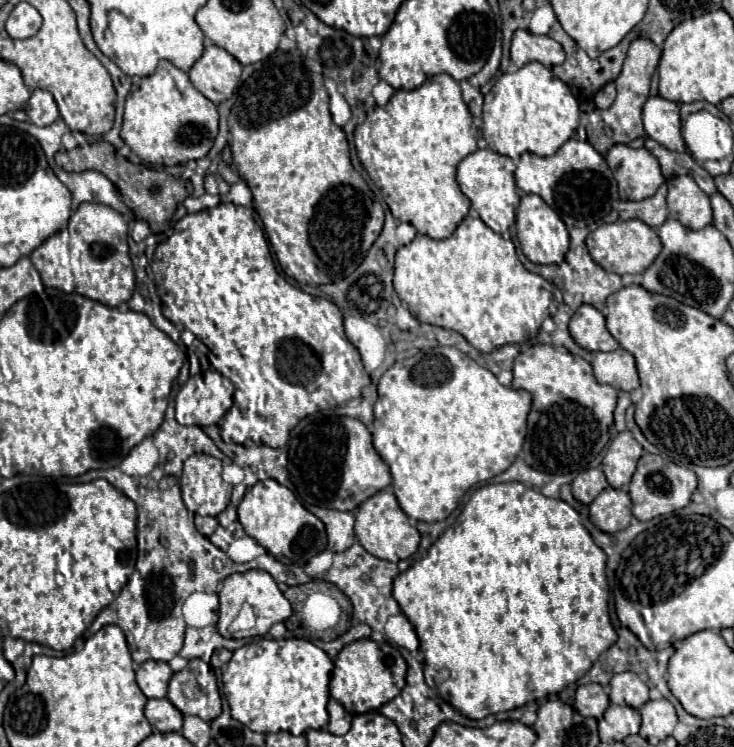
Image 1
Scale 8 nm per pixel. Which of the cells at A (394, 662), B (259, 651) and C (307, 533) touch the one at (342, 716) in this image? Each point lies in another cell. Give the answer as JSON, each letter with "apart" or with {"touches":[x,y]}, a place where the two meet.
{"A":{"touches":[342,706]},"B":{"touches":[327,712]},"C":"apart"}

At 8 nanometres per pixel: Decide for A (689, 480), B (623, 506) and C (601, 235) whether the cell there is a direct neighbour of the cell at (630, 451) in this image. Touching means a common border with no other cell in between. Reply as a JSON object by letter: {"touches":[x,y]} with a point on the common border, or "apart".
{"A":{"touches":[635,470]},"B":{"touches":[617,488]},"C":"apart"}

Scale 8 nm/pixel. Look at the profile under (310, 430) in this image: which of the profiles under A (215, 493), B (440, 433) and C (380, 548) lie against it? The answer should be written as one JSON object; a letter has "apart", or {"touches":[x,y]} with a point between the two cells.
{"A":"apart","B":{"touches":[381,457]},"C":{"touches":[371,496]}}

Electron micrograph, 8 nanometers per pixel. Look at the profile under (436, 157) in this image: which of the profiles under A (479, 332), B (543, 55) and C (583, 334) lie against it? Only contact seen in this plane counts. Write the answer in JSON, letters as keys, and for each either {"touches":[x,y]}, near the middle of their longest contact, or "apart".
{"A":{"touches":[444,220]},"B":"apart","C":"apart"}

